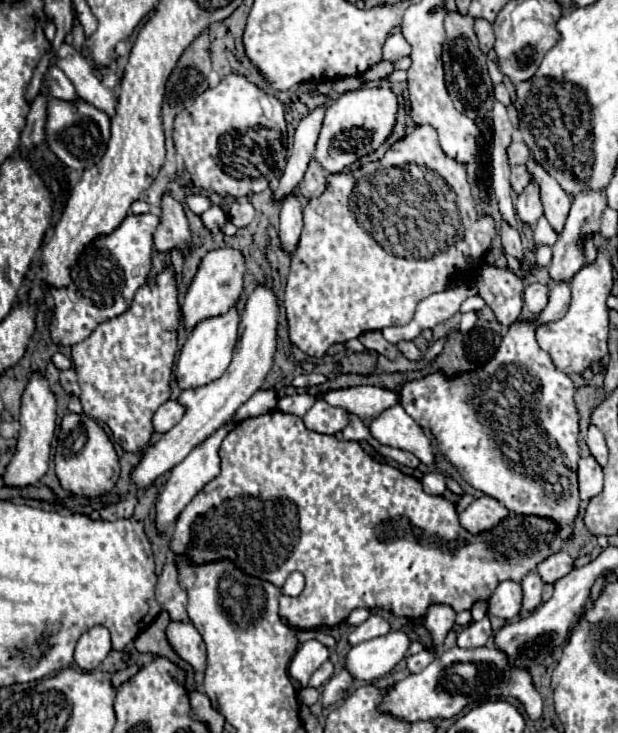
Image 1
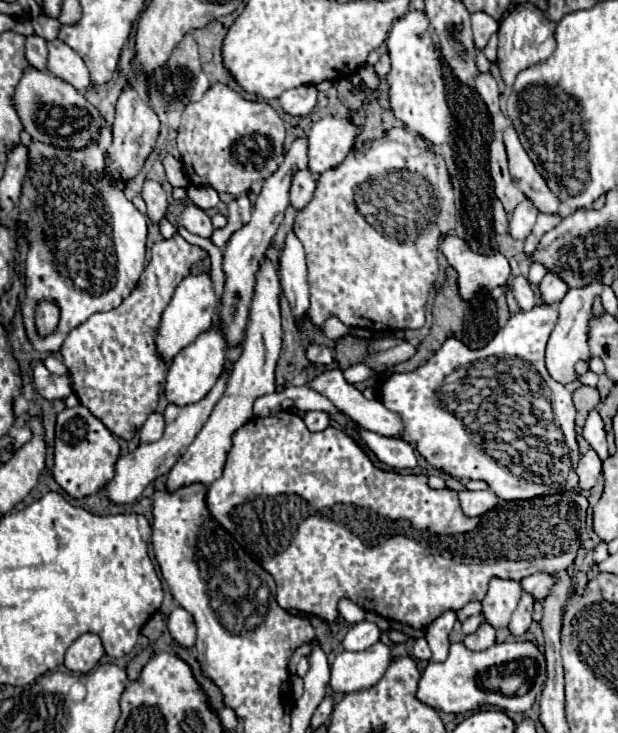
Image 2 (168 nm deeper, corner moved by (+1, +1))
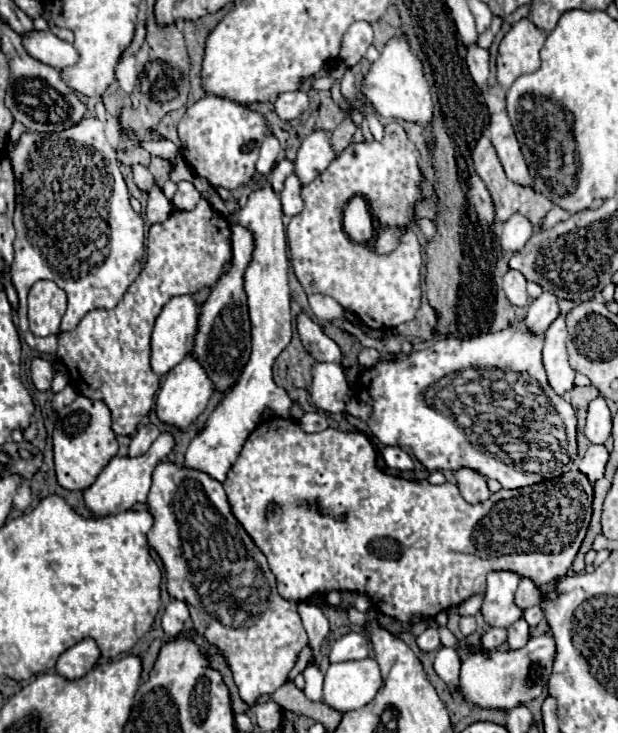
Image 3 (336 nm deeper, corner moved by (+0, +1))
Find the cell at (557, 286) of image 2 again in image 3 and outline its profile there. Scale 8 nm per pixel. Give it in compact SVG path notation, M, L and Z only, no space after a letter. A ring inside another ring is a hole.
M544 291L538 299L534 299L528 305L528 315L526 315L526 325L528 329L534 329L534 333L544 333L554 317L558 317L560 307L558 307L558 297L550 291Z

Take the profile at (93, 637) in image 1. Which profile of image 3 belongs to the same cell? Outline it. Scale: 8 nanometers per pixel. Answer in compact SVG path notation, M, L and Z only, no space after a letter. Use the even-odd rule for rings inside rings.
M82 639L80 643L76 643L74 647L66 649L60 655L56 663L56 671L66 679L78 679L78 677L84 677L96 665L98 657L100 657L100 649L96 641Z

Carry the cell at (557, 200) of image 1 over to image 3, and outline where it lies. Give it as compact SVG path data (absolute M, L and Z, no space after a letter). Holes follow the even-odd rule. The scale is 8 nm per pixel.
M506 113L492 115L488 131L490 131L490 137L492 137L492 145L496 147L496 153L502 161L504 171L506 171L506 177L510 181L514 181L516 185L536 189L534 179L530 177L530 171L528 171L528 165L522 157L518 139L514 137L514 129L512 129L508 115Z

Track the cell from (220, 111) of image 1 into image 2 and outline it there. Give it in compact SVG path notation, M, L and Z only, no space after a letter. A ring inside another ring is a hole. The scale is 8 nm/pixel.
M215 83L197 103L189 103L181 115L177 145L183 169L193 185L209 185L215 191L241 195L255 181L267 179L283 159L285 127L277 111L261 101L247 101L225 83Z

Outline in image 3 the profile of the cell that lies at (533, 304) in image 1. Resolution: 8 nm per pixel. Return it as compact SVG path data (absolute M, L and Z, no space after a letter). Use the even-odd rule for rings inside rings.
M508 271L504 275L504 293L508 297L508 301L512 305L518 305L518 307L528 307L530 303L530 297L528 297L528 291L526 291L526 279L522 273L518 271Z

